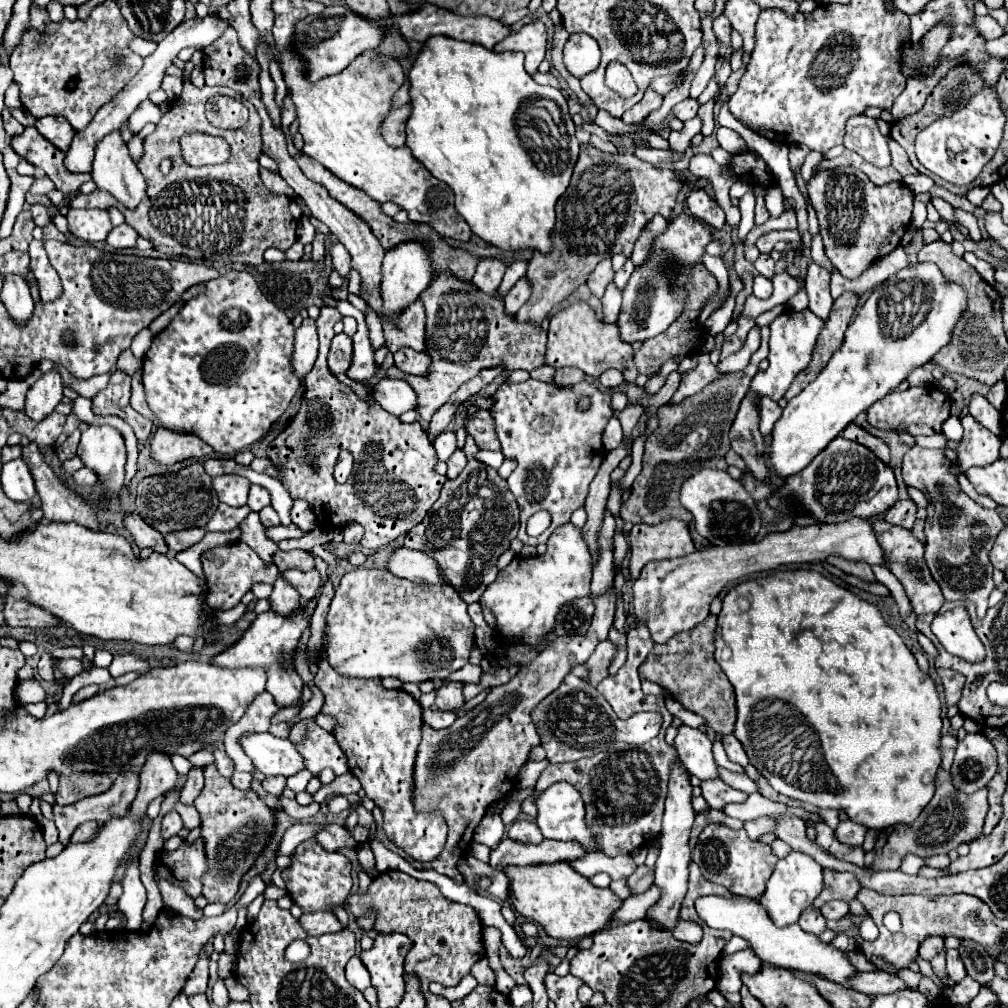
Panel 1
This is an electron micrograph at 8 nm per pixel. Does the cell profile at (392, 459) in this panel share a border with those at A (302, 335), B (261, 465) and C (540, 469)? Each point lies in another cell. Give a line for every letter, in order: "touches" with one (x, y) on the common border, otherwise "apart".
A: touches (317, 350)
B: touches (280, 472)
C: apart

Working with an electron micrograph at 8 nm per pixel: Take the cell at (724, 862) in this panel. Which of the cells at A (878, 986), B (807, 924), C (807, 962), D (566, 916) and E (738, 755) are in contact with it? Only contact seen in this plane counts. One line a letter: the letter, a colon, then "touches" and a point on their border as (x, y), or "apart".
A: apart
B: apart
C: touches (746, 897)
D: apart
E: apart

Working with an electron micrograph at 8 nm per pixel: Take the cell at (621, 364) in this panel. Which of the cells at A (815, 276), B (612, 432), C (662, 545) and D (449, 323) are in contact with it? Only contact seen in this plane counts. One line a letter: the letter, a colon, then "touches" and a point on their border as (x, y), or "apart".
A: apart
B: apart
C: apart
D: touches (545, 350)

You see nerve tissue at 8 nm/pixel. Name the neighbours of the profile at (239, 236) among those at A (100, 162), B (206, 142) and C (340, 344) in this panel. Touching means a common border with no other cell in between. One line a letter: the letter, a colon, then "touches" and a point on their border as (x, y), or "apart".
A: touches (145, 190)
B: touches (216, 136)
C: apart

